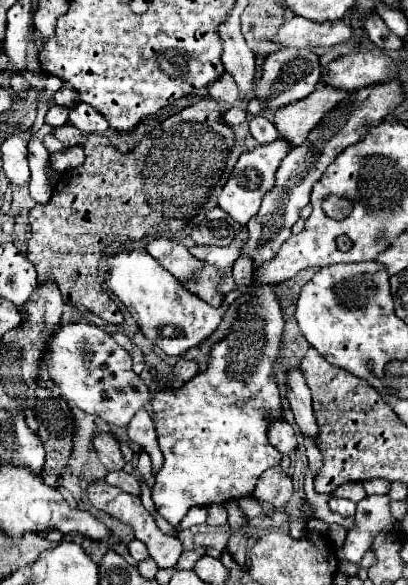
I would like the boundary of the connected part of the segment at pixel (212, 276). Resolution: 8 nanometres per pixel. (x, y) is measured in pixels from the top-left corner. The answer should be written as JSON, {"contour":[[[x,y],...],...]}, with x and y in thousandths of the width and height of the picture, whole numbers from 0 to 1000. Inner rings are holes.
{"contour":[[[502,451],[502,458],[493,465],[478,468],[478,475],[483,475],[478,485],[463,482],[463,485],[449,485],[449,489],[458,496],[468,496],[473,503],[483,503],[488,509],[498,509],[502,516],[512,516],[517,523],[527,523],[527,526],[537,526],[537,513],[547,513],[542,499],[561,503],[576,492],[576,482],[571,482],[566,468],[556,468],[551,475],[542,475],[532,468],[532,462],[522,455],[507,455],[507,451]],[[532,492],[542,499],[532,499]]]}

